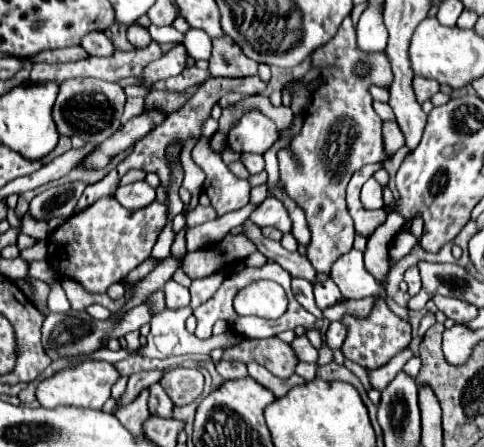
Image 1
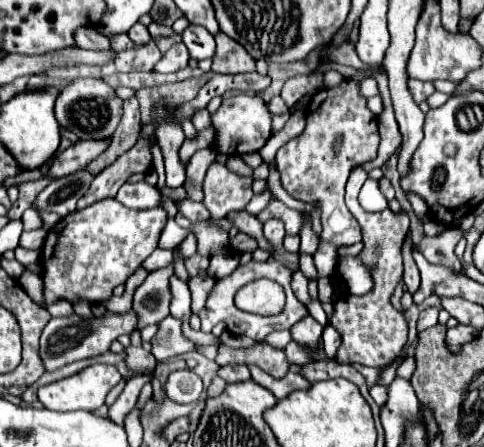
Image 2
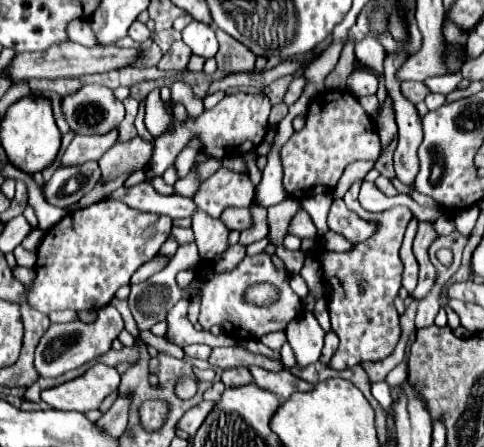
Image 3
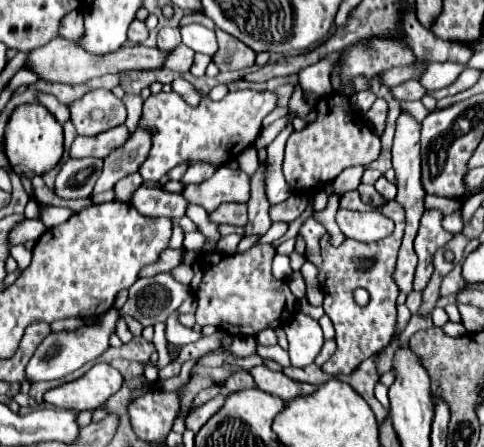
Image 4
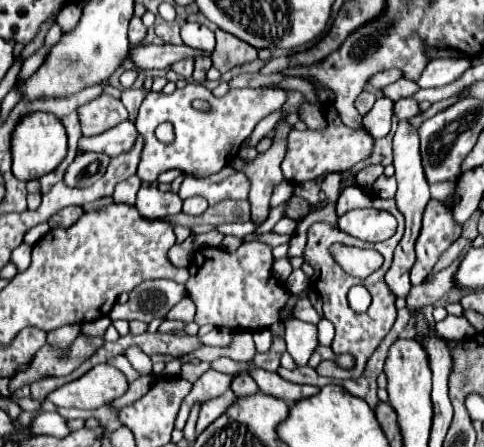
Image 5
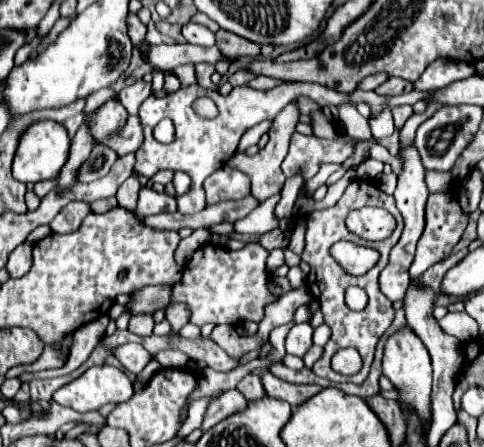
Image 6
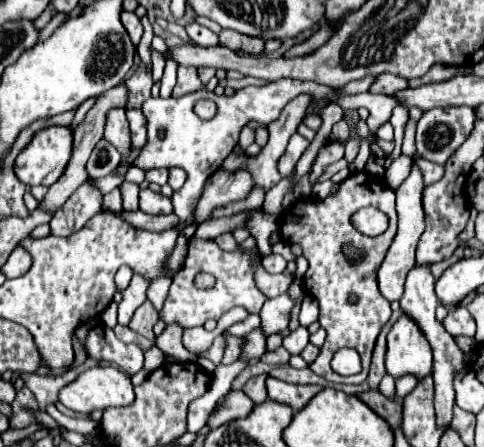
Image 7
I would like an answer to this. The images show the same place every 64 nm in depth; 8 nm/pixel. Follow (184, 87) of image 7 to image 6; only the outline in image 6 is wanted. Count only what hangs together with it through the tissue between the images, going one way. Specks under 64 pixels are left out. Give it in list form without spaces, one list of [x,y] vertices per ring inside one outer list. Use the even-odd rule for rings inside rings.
[[[184,64],[180,68],[174,70],[174,74],[178,76],[178,80],[182,82],[182,86],[188,86],[188,84],[194,84],[196,82],[196,76],[194,76],[194,66],[192,64]]]

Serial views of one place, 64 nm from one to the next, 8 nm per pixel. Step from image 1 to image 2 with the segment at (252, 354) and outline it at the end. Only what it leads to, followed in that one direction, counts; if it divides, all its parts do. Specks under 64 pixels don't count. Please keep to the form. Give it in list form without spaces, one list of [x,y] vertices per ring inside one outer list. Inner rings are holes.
[[[256,342],[252,348],[226,348],[220,346],[218,348],[218,356],[216,356],[216,364],[218,366],[226,366],[226,364],[258,364],[264,372],[272,374],[274,378],[282,378],[288,368],[290,362],[286,360],[286,354],[282,348],[274,348],[266,342]]]

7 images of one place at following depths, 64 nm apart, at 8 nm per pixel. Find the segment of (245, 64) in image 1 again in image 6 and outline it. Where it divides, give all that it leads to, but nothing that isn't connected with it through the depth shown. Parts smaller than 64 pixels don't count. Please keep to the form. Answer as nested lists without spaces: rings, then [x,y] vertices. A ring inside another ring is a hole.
[[[224,30],[216,32],[216,46],[222,54],[222,60],[218,60],[218,64],[216,64],[216,72],[220,72],[222,76],[228,72],[230,62],[234,62],[238,58],[256,58],[260,54],[258,44],[250,44],[250,40],[244,40],[244,38],[240,38],[232,32],[224,32]]]

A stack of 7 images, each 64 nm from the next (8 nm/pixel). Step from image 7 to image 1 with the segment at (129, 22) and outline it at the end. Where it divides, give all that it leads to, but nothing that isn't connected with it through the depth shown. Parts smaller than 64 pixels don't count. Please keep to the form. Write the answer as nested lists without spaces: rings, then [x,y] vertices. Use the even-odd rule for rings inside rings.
[[[132,24],[132,26],[128,28],[128,42],[130,42],[134,48],[146,48],[146,46],[152,42],[152,38],[150,38],[150,34],[148,34],[146,28],[142,28],[142,26],[138,26],[138,24]]]

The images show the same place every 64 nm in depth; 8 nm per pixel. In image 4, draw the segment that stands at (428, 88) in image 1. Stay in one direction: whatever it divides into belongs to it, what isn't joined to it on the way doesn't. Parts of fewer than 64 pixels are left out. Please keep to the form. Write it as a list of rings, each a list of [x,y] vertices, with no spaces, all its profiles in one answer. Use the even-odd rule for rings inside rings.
[[[408,80],[400,86],[394,86],[392,92],[400,102],[404,102],[404,100],[422,100],[424,94],[426,94],[426,88],[422,88],[422,84],[418,80]]]

